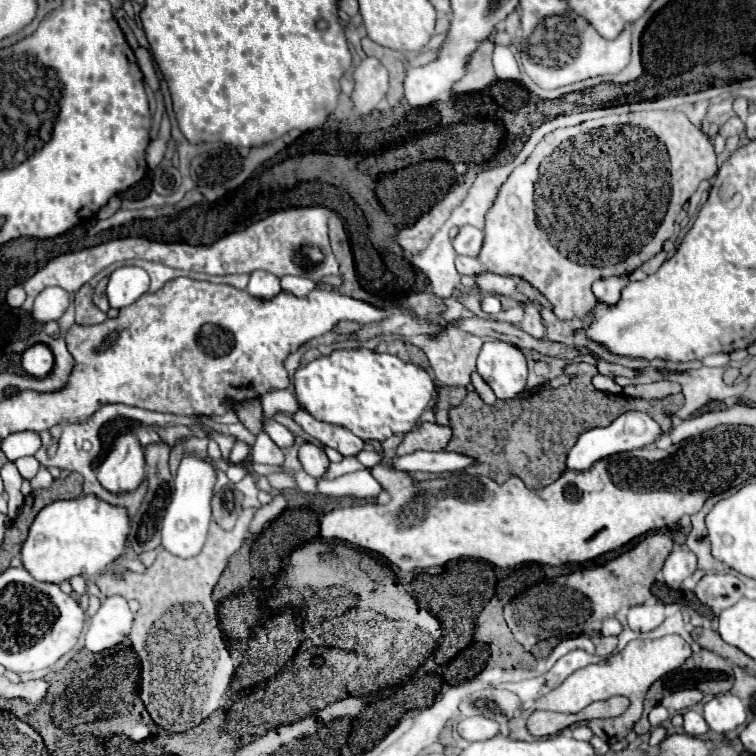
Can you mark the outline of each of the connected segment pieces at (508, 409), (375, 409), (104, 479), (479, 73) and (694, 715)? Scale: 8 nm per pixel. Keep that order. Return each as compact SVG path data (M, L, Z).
M569 364L569 384L559 388L547 386L527 400L497 400L493 406L481 404L477 394L469 392L461 406L451 408L449 412L453 438L447 450L461 452L477 460L475 466L465 470L467 474L483 474L497 484L503 484L511 476L519 476L527 488L539 490L563 474L567 452L575 446L575 440L583 432L607 426L623 412L645 412L663 428L663 432L671 430L671 416L683 406L683 394L667 396L663 400L641 400L625 394L607 394L593 388L591 378L595 374L597 368L591 364Z
M353 348L353 350L333 350L329 356L321 356L319 360L301 364L293 374L293 388L297 402L315 420L343 426L355 436L359 436L363 442L367 440L383 442L395 434L407 434L417 426L421 414L425 412L427 404L435 394L435 380L419 364L405 362L393 354L383 354L377 350Z
M129 432L115 440L113 450L97 470L99 484L111 494L135 492L145 478L145 460L139 440Z
M489 40L477 48L477 52L473 54L473 60L469 64L469 74L459 84L455 84L455 92L483 90L485 86L495 82L495 72L493 72L493 64L491 64L493 48L495 48L495 44Z
M687 710L683 718L685 718L683 728L685 728L687 734L691 734L691 736L701 736L701 734L707 734L707 732L709 732L707 722L703 720L703 716L701 716L699 712L695 712L695 710Z

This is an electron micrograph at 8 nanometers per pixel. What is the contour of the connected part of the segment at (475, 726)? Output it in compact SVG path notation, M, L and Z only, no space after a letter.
M471 716L459 722L459 734L467 742L479 742L489 740L499 734L499 724L495 720L489 720L485 716Z

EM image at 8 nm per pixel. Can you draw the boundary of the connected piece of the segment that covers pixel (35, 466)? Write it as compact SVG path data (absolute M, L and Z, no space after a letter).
M25 456L25 458L19 458L17 462L17 470L21 476L35 476L37 470L39 470L39 462L35 456Z

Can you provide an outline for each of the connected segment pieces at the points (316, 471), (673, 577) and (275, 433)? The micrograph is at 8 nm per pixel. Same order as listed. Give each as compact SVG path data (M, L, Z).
M303 444L299 450L299 460L303 464L303 470L313 476L315 480L321 480L329 468L329 458L325 456L325 452L321 448L317 448L315 444Z
M675 546L663 564L663 580L669 588L681 588L679 584L697 570L697 558L693 552Z
M273 420L269 422L263 422L265 424L265 430L267 434L271 436L271 440L279 446L279 448L291 448L295 444L295 436L283 426L283 424L277 424Z

